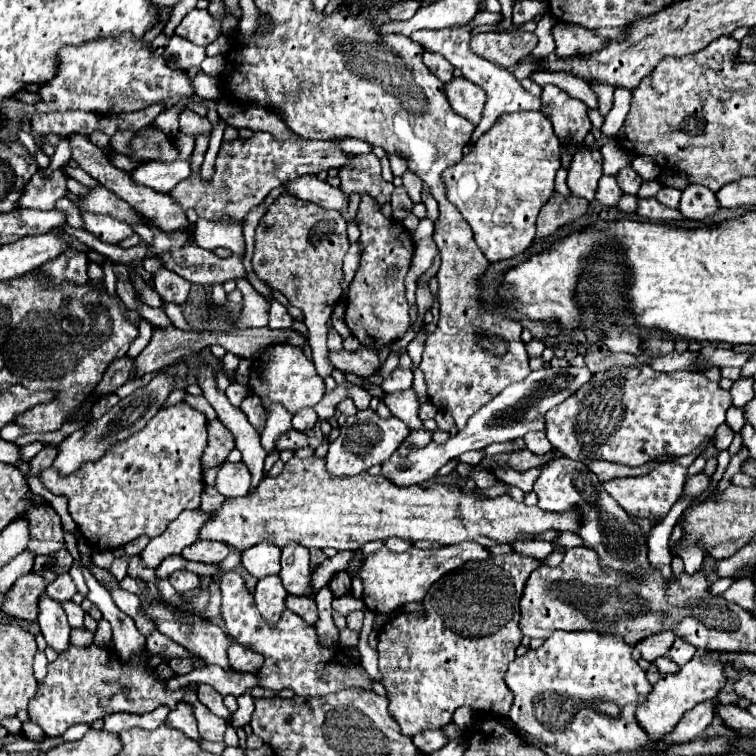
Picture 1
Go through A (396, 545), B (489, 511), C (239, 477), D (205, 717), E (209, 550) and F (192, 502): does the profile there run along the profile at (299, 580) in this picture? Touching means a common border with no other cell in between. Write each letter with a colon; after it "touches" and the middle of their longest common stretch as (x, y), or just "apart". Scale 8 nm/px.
A: apart
B: touches (295, 543)
C: apart
D: apart
E: apart
F: apart

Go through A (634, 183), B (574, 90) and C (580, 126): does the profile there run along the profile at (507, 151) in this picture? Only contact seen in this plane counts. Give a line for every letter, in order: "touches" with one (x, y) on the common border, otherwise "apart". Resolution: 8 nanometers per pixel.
A: apart
B: apart
C: touches (555, 134)

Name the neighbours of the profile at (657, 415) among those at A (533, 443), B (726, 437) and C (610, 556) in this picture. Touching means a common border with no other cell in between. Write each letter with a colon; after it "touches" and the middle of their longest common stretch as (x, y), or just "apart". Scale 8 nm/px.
A: touches (549, 440)
B: touches (716, 430)
C: touches (575, 459)

